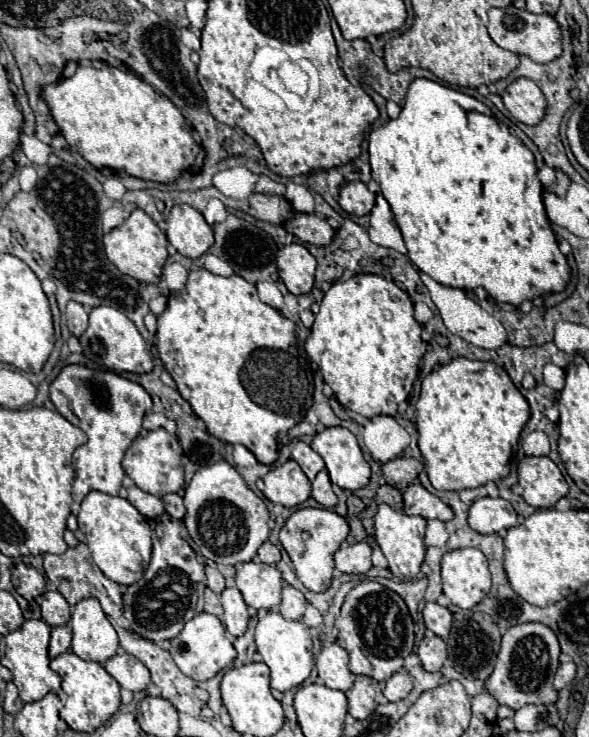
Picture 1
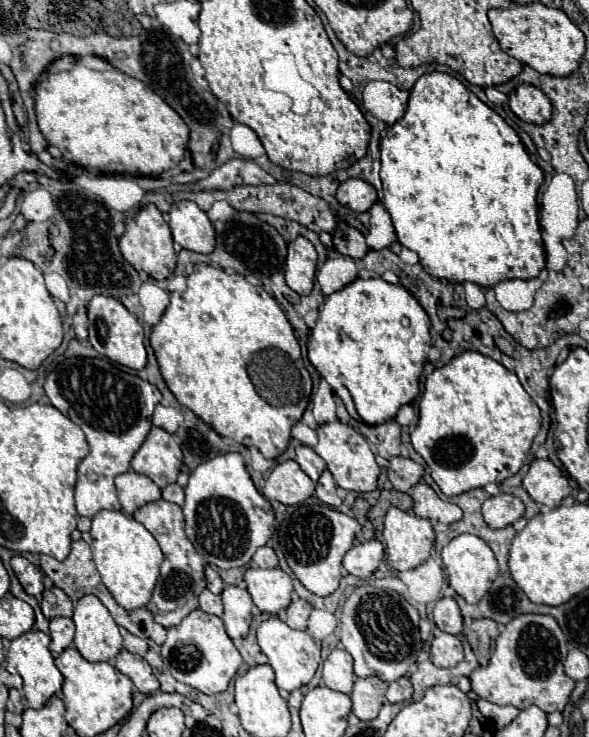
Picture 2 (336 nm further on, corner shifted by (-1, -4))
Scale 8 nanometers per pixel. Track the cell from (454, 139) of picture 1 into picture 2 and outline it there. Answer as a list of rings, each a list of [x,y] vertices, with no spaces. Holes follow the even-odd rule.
[[[429,72],[417,80],[417,84],[409,92],[409,106],[401,120],[397,120],[381,138],[381,182],[383,182],[383,206],[389,212],[397,240],[419,254],[419,262],[431,276],[439,280],[449,280],[453,284],[473,282],[481,288],[493,288],[497,282],[509,278],[531,280],[537,278],[545,270],[545,250],[539,228],[539,206],[537,206],[537,190],[543,184],[543,170],[529,158],[525,152],[517,132],[485,102],[481,102],[471,90],[467,90],[455,76],[443,72]]]

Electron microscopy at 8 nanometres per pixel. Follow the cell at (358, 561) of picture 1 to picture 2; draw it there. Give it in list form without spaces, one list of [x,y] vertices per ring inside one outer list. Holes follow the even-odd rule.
[[[367,540],[363,544],[353,546],[345,558],[343,558],[343,568],[357,578],[367,578],[371,576],[379,562],[383,558],[383,546],[379,540]]]

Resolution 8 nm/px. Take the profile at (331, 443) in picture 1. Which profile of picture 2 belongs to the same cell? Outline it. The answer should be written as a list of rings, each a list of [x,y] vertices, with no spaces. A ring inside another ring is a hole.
[[[335,420],[335,422],[319,426],[317,434],[319,434],[319,444],[317,444],[315,452],[325,460],[337,486],[341,486],[345,490],[353,490],[353,492],[371,492],[377,488],[377,478],[379,478],[381,468],[377,466],[367,440],[359,432],[355,432],[351,426]]]

